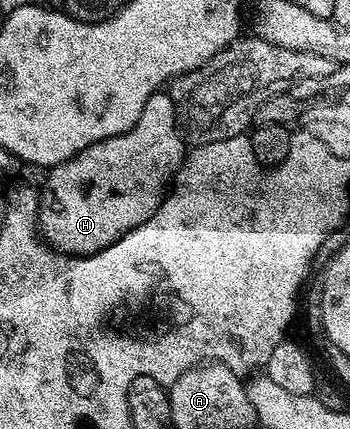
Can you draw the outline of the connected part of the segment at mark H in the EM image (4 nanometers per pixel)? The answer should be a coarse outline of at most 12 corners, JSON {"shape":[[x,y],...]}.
{"shape":[[168,92],[48,170],[39,229],[89,257],[155,215],[187,145]]}

